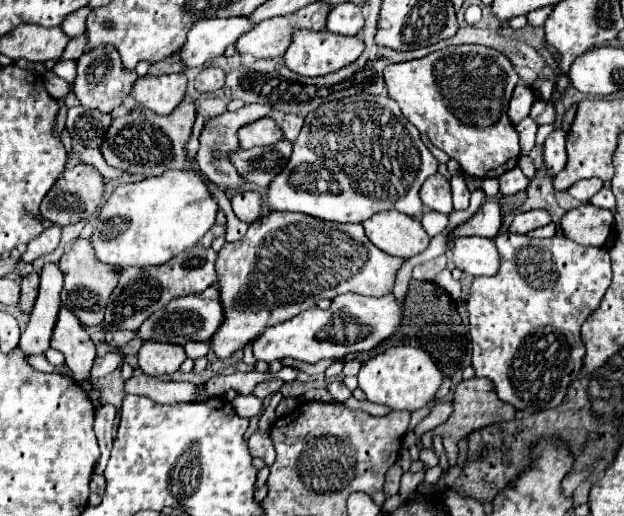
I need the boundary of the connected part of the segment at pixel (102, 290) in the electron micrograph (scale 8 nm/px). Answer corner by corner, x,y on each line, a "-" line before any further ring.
76,240
68,252
58,262
64,274
64,288
62,288
62,306
68,308
84,326
96,326
104,320
104,310
108,304
108,296
118,284
120,270
110,264
102,264
96,260
92,252
92,244
88,240

